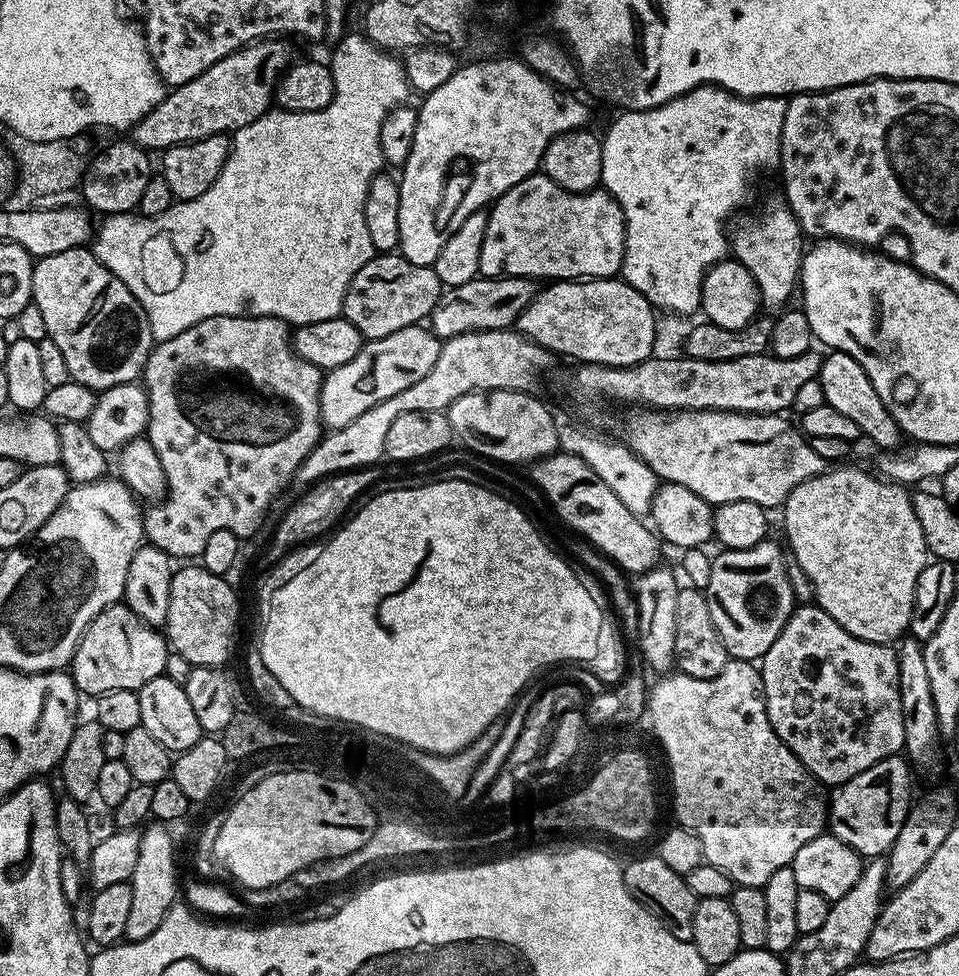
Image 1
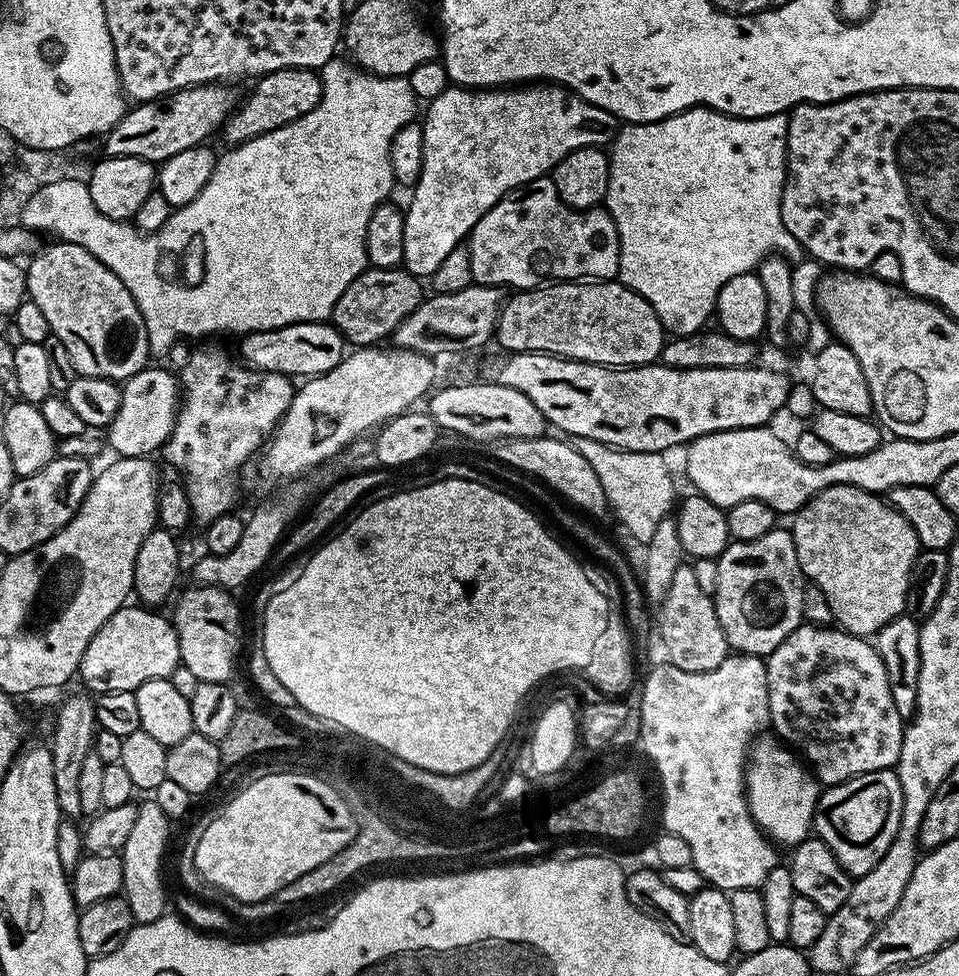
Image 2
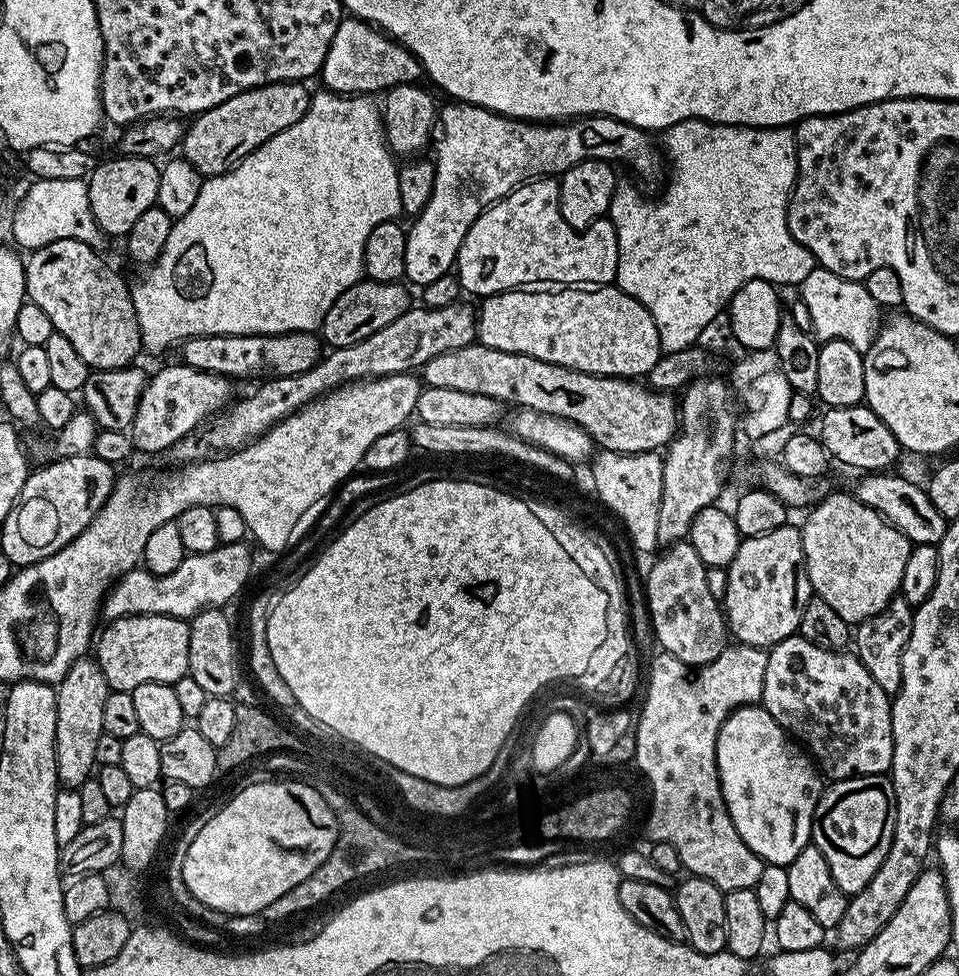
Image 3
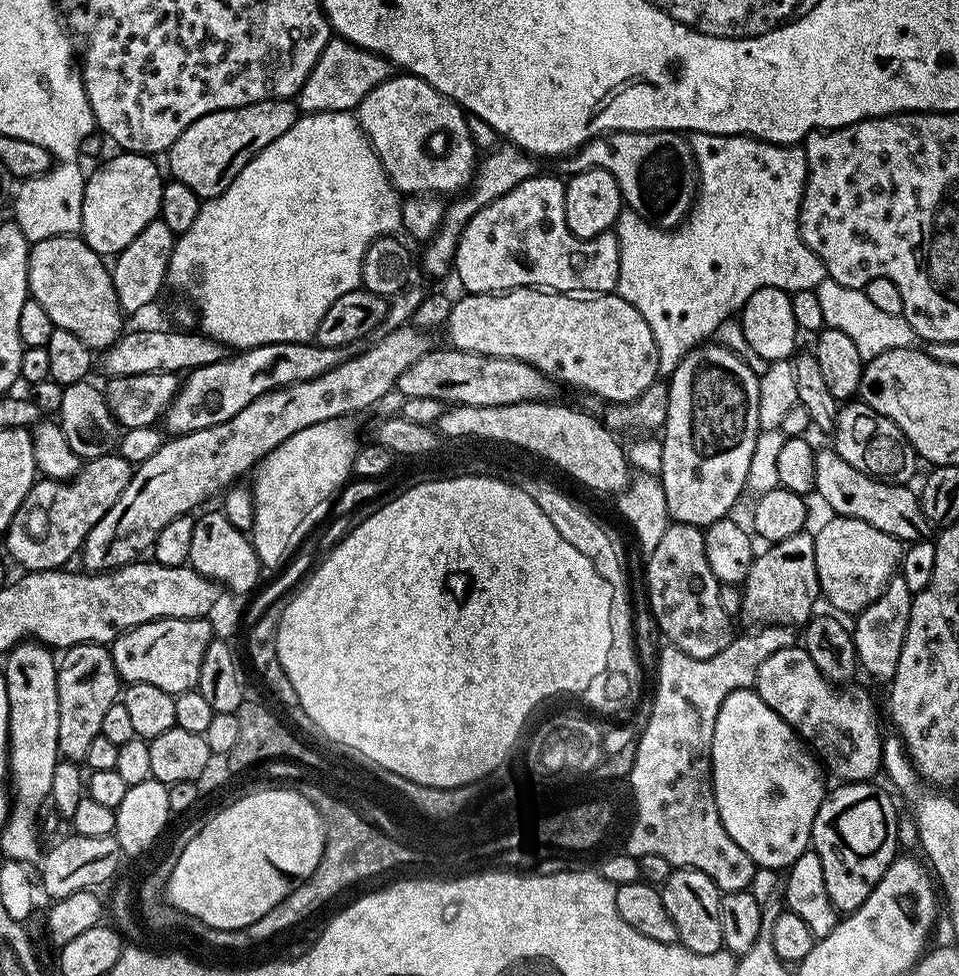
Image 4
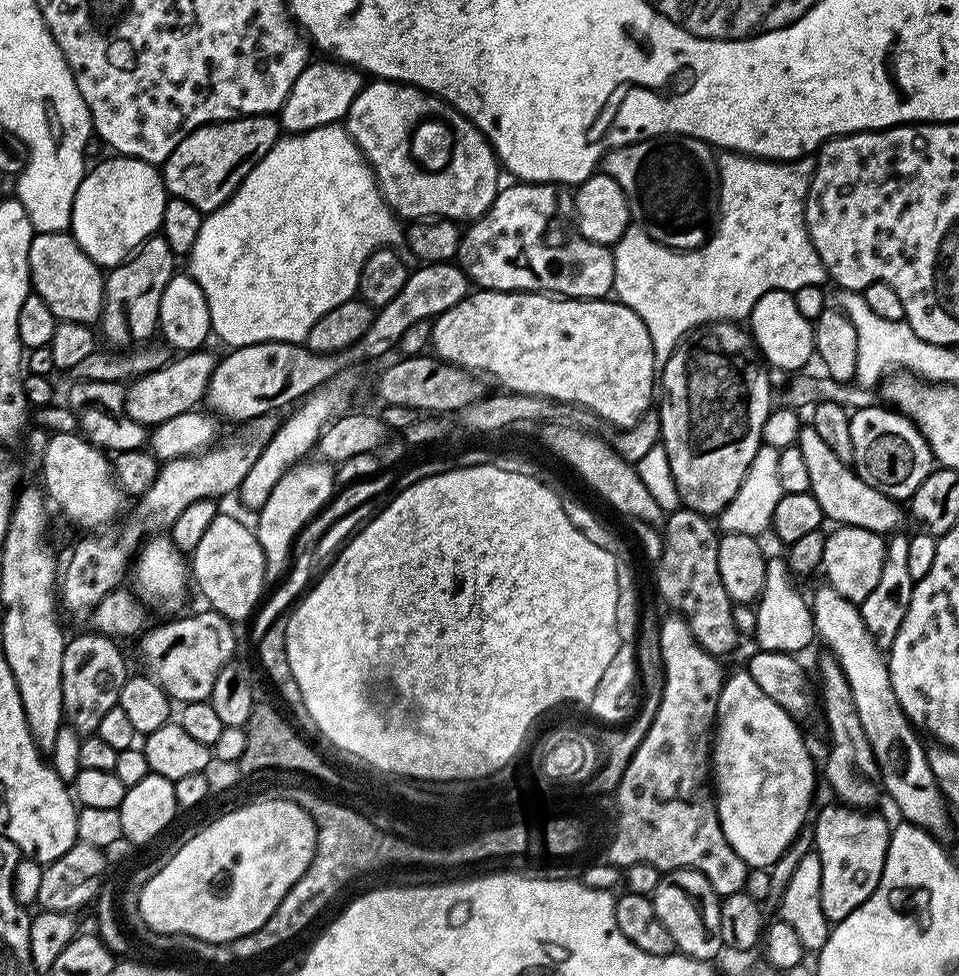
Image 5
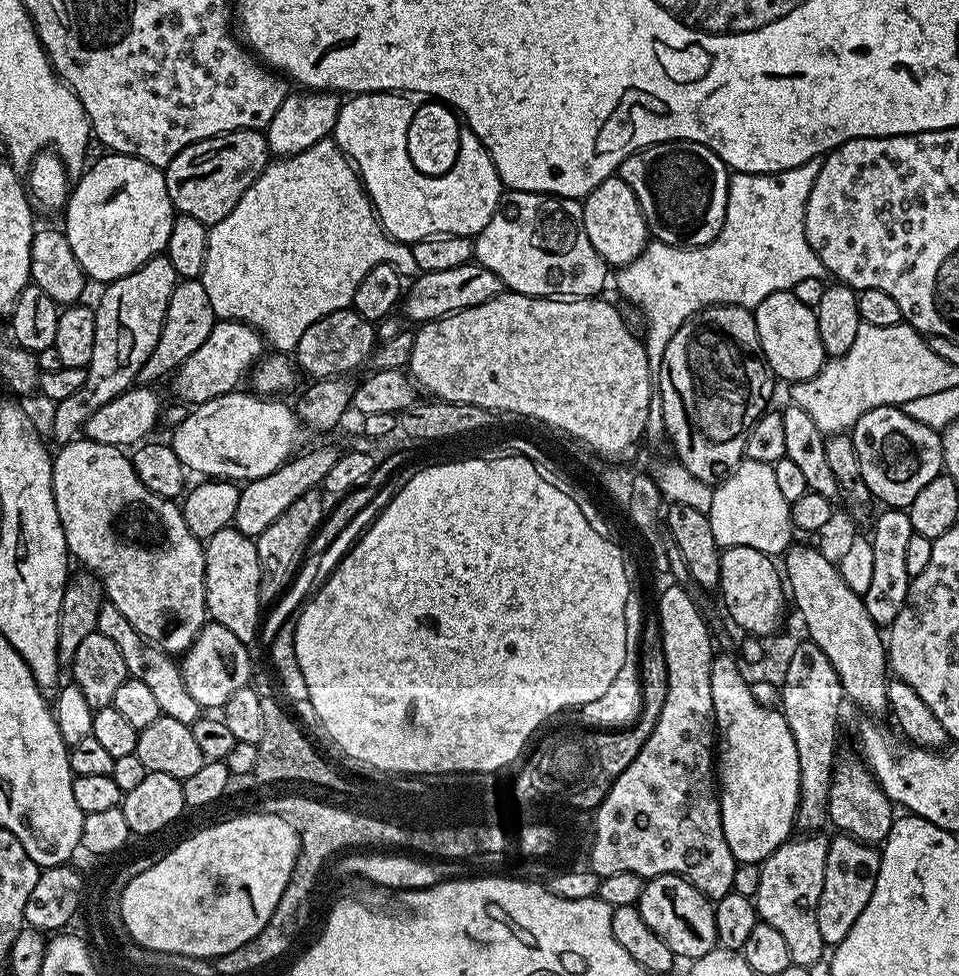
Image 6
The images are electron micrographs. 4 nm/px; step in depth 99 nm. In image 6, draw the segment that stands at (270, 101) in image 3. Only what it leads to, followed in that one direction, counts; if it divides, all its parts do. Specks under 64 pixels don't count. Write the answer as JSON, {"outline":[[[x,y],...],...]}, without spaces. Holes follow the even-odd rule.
{"outline":[[[261,129],[234,130],[186,146],[168,163],[167,168],[163,169],[164,181],[173,209],[179,215],[198,218],[198,222],[211,226],[222,222],[222,218],[226,218],[226,214],[230,214],[230,210],[238,206],[238,198],[246,194],[246,190],[262,175],[269,163],[268,137]]]}

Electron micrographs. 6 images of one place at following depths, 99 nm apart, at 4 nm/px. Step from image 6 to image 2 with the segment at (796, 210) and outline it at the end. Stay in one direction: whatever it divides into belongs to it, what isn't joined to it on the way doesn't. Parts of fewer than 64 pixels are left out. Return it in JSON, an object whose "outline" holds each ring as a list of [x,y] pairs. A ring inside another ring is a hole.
{"outline":[[[688,108],[685,112],[679,112],[673,116],[662,118],[658,122],[646,122],[645,124],[629,124],[625,123],[623,127],[617,131],[615,140],[610,145],[608,152],[608,189],[604,195],[603,207],[612,215],[614,226],[618,230],[618,242],[620,243],[620,275],[619,283],[625,284],[630,290],[634,290],[642,298],[646,298],[646,302],[650,302],[650,306],[654,310],[654,314],[658,314],[660,324],[664,328],[665,333],[671,334],[673,337],[692,335],[701,331],[705,327],[704,324],[709,319],[713,319],[716,311],[716,299],[722,290],[722,286],[726,286],[726,282],[730,282],[730,278],[738,278],[738,274],[746,274],[747,272],[756,272],[760,263],[768,259],[773,254],[779,254],[789,261],[796,262],[801,259],[802,249],[800,244],[792,237],[790,230],[786,230],[786,226],[782,222],[782,194],[784,193],[784,184],[788,181],[788,118],[783,112],[778,114],[770,114],[762,118],[738,118],[737,116],[728,116],[725,112],[719,112],[713,108]]]}

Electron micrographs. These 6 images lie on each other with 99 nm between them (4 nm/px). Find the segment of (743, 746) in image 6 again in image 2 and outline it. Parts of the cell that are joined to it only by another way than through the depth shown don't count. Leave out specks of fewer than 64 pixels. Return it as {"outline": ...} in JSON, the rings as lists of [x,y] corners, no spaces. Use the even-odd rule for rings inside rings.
{"outline":[[[773,737],[757,739],[745,765],[745,796],[755,822],[773,843],[796,847],[807,839],[814,824],[822,786],[799,757]]]}

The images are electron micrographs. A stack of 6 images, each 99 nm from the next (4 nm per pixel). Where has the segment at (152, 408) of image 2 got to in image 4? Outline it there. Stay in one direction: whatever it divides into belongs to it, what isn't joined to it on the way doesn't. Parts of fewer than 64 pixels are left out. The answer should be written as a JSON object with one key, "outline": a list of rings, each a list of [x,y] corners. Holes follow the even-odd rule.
{"outline":[[[278,342],[225,355],[223,360],[196,368],[183,377],[176,396],[164,411],[163,431],[169,437],[185,436],[191,432],[206,430],[210,426],[218,426],[218,422],[226,422],[234,418],[238,410],[250,406],[254,398],[262,398],[262,394],[285,388],[294,382],[306,382],[310,378],[316,378],[318,374],[324,374],[326,370],[332,370],[334,366],[346,362],[353,354],[354,348],[350,344],[335,348],[315,342]]]}

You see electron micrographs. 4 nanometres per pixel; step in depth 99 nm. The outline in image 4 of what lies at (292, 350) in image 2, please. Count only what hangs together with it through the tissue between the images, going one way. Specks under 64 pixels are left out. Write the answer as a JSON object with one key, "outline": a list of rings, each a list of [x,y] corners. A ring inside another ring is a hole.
{"outline":[[[140,328],[137,332],[125,331],[113,344],[103,349],[98,356],[98,368],[105,372],[105,377],[133,376],[134,374],[158,374],[159,372],[175,372],[177,374],[187,374],[201,368],[210,366],[214,362],[223,360],[226,355],[225,345],[220,344],[211,336],[201,334],[196,330],[171,330],[167,332],[164,328],[152,328],[147,332]]]}

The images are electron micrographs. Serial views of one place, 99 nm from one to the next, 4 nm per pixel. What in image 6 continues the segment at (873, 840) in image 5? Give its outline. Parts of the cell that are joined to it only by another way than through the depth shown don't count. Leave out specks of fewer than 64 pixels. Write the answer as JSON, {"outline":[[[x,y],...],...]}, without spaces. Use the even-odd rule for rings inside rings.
{"outline":[[[836,834],[828,841],[826,854],[826,882],[822,886],[822,898],[818,902],[818,930],[825,945],[835,946],[850,934],[850,926],[858,922],[858,914],[866,910],[870,894],[874,894],[874,882],[880,869],[880,852],[871,844],[864,844],[854,837]]]}

